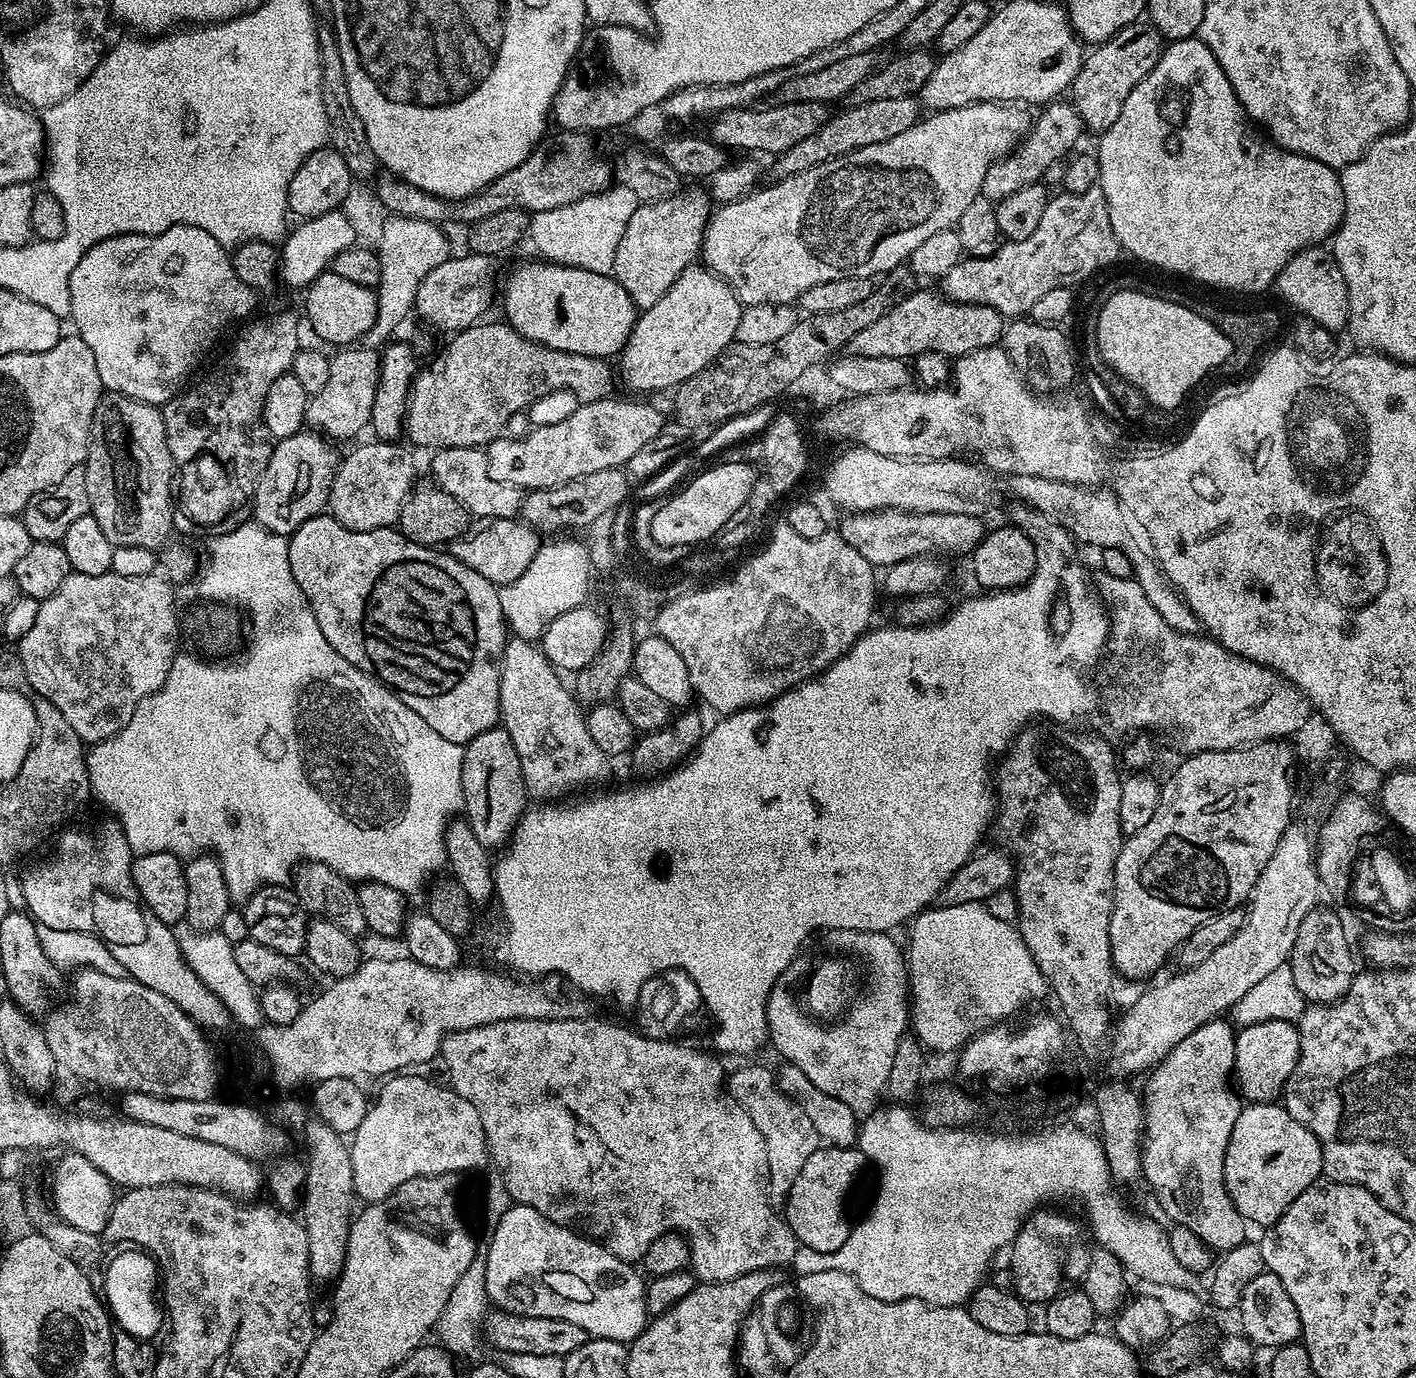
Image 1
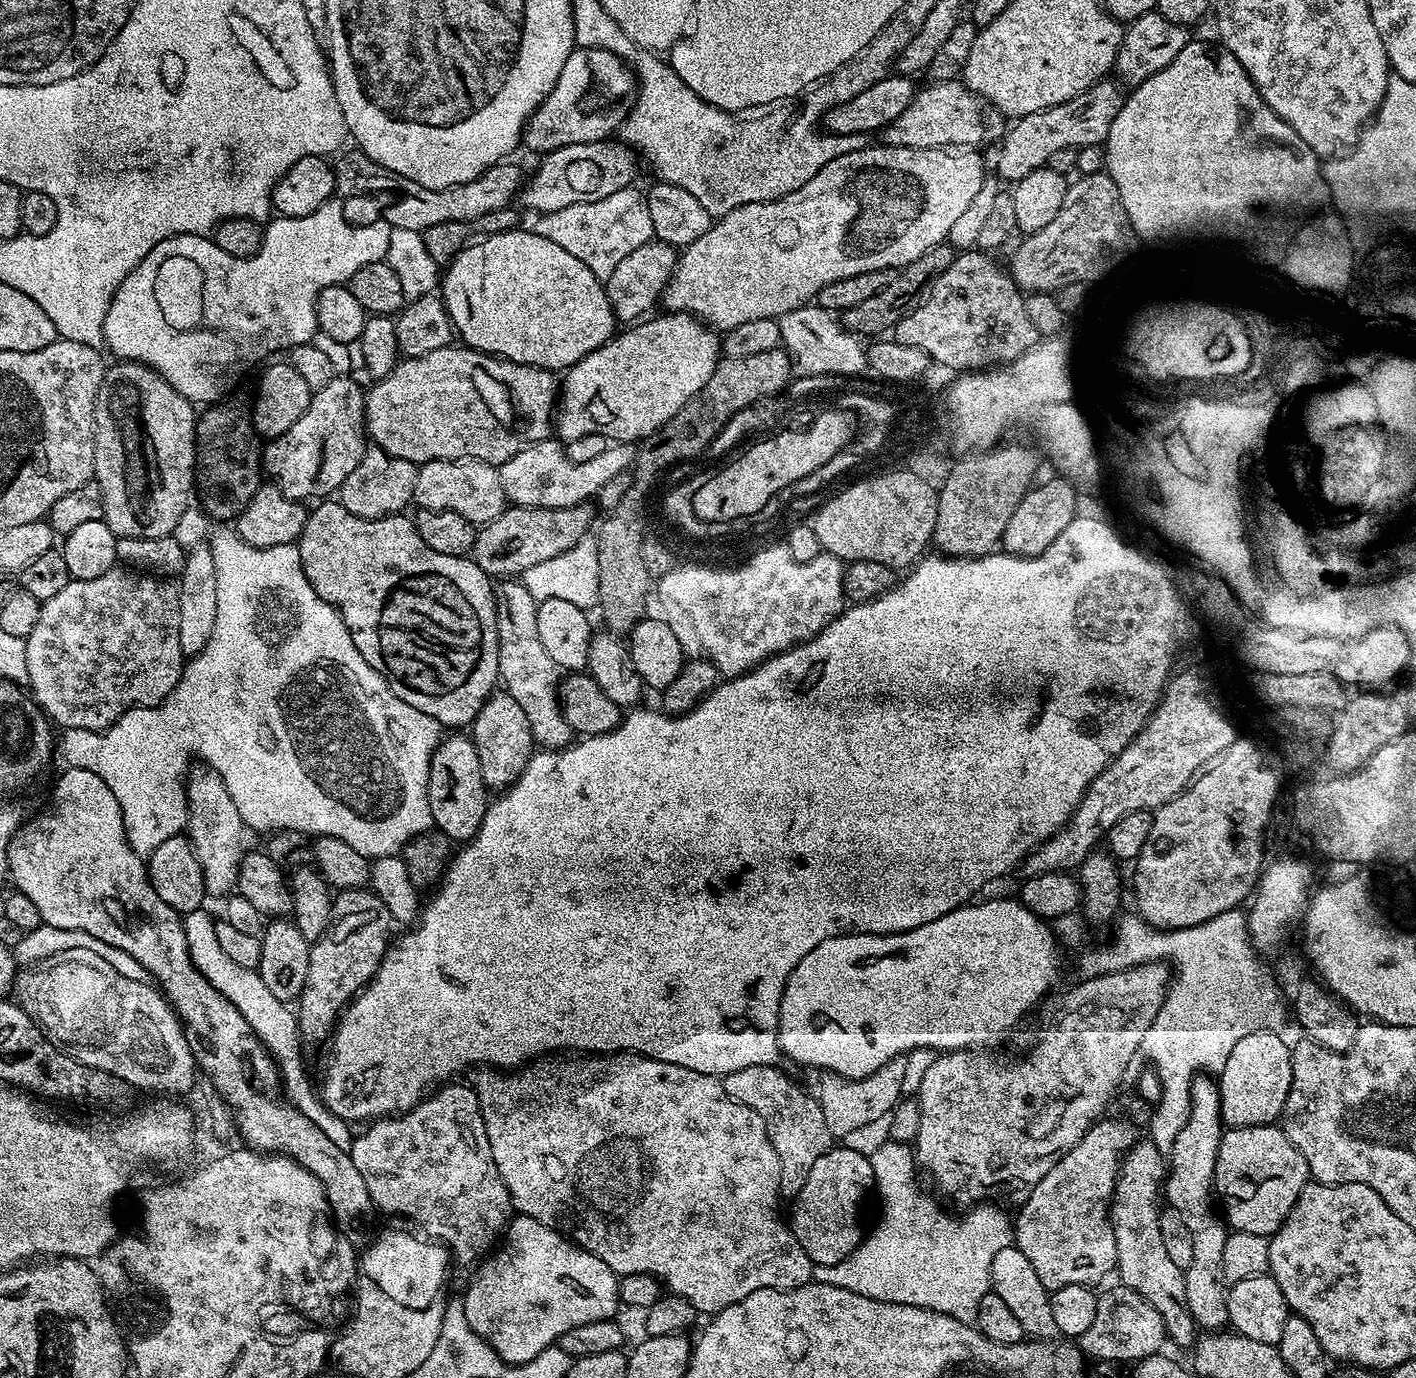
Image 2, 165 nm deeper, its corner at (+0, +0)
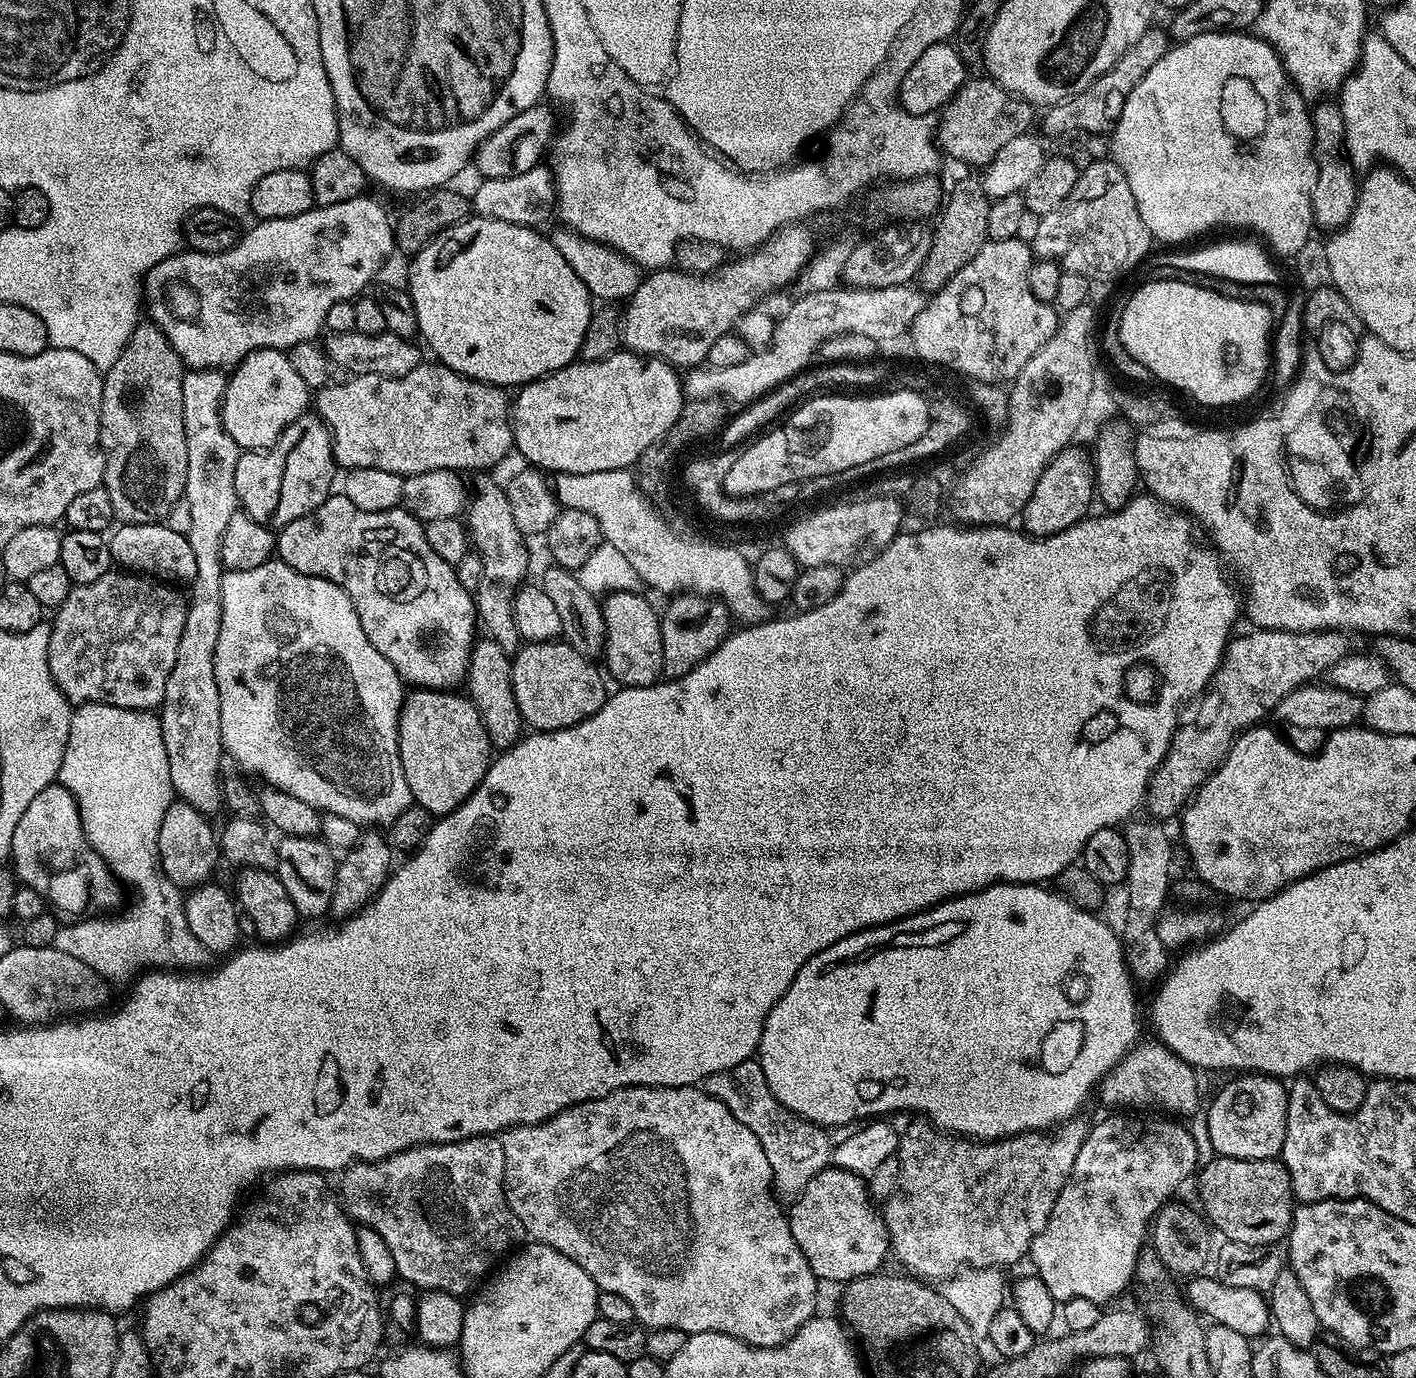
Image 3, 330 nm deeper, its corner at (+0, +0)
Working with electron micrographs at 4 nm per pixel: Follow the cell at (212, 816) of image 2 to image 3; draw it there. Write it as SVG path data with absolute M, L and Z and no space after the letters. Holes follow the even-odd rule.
M193 368L185 371L182 378L182 422L186 426L186 486L182 500L189 504L191 525L187 534L190 546L194 549L194 559L198 566L198 574L190 582L192 593L187 593L186 626L182 626L182 639L178 641L178 658L174 658L174 670L170 670L170 678L166 678L166 694L159 706L160 725L162 726L162 742L166 742L166 762L170 770L170 782L173 793L187 804L194 806L199 812L213 814L224 804L222 787L222 771L220 759L225 759L224 739L222 738L222 702L218 698L218 682L214 670L214 658L218 646L218 630L222 630L222 578L225 566L220 557L222 538L226 534L226 526L230 518L238 511L238 501L234 482L236 467L241 449L226 434L220 407L224 401L224 391L228 385L228 376L219 368Z

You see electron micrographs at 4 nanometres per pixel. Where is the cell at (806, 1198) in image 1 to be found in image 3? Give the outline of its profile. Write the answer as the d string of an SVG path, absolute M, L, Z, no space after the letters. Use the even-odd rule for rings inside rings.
M835 1166L824 1168L806 1182L791 1204L792 1209L789 1207L786 1212L790 1234L794 1234L798 1250L802 1250L810 1270L821 1281L847 1282L881 1271L880 1263L890 1252L888 1231L883 1215L868 1195L863 1175Z

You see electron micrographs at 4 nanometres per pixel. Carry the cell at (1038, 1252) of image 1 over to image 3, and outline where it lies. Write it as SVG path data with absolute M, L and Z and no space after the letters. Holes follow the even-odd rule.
M1108 1114L1105 1120L1100 1120L1097 1124L1093 1123L1088 1129L1088 1137L1082 1142L1082 1150L1078 1150L1078 1158L1074 1162L1074 1170L1068 1176L1066 1186L1062 1186L1062 1190L1058 1194L1058 1198L1054 1202L1054 1206L1050 1210L1050 1218L1046 1222L1046 1226L1042 1231L1032 1239L1030 1249L1030 1260L1032 1256L1032 1264L1035 1275L1045 1284L1046 1290L1050 1292L1056 1302L1063 1302L1070 1298L1090 1298L1090 1302L1101 1306L1107 1305L1107 1300L1112 1300L1124 1287L1129 1283L1133 1283L1136 1272L1136 1263L1140 1257L1140 1253L1146 1244L1146 1237L1150 1232L1152 1217L1156 1211L1164 1204L1169 1203L1173 1199L1172 1196L1176 1192L1176 1187L1187 1178L1188 1175L1195 1173L1198 1168L1198 1157L1196 1155L1196 1139L1192 1137L1191 1131L1187 1127L1184 1128L1172 1118L1149 1118L1144 1114Z

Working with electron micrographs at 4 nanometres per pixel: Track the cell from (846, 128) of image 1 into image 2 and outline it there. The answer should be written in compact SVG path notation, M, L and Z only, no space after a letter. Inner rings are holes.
M959 79L932 80L917 91L902 114L885 125L883 143L893 148L976 148L983 140L997 135L996 124L987 111L985 101L975 96Z

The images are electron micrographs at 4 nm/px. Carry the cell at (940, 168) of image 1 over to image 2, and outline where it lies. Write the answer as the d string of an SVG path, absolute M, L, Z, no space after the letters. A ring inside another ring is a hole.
M865 146L856 152L847 152L838 158L834 158L806 182L806 186L798 186L790 194L780 196L776 200L766 202L754 202L746 206L738 206L719 217L693 244L685 247L679 253L676 265L672 271L672 277L664 288L662 304L669 312L686 312L703 321L704 324L716 330L727 330L734 326L742 326L742 322L750 322L754 318L766 318L767 320L784 316L790 310L805 307L822 290L826 282L838 282L838 278L854 278L854 274L866 274L870 270L899 270L906 267L914 258L922 258L931 248L937 244L945 243L950 226L961 216L966 206L970 206L974 200L974 194L983 184L986 173L986 160L979 156L976 148L962 148L949 146L947 148L893 148L891 146L879 146L871 148Z

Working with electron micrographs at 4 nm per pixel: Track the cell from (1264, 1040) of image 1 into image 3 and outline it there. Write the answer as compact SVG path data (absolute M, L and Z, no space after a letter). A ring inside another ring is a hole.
M1259 1072L1236 1074L1216 1092L1212 1105L1208 1108L1208 1137L1216 1156L1229 1156L1243 1160L1274 1160L1284 1151L1286 1142L1286 1110L1288 1109L1288 1090L1283 1079L1262 1076Z

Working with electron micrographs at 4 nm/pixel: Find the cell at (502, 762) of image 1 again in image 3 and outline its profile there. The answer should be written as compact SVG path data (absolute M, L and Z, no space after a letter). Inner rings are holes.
M491 638L477 639L472 645L472 662L468 665L466 692L486 726L486 734L493 749L507 750L521 739L526 725L512 689L512 656Z

